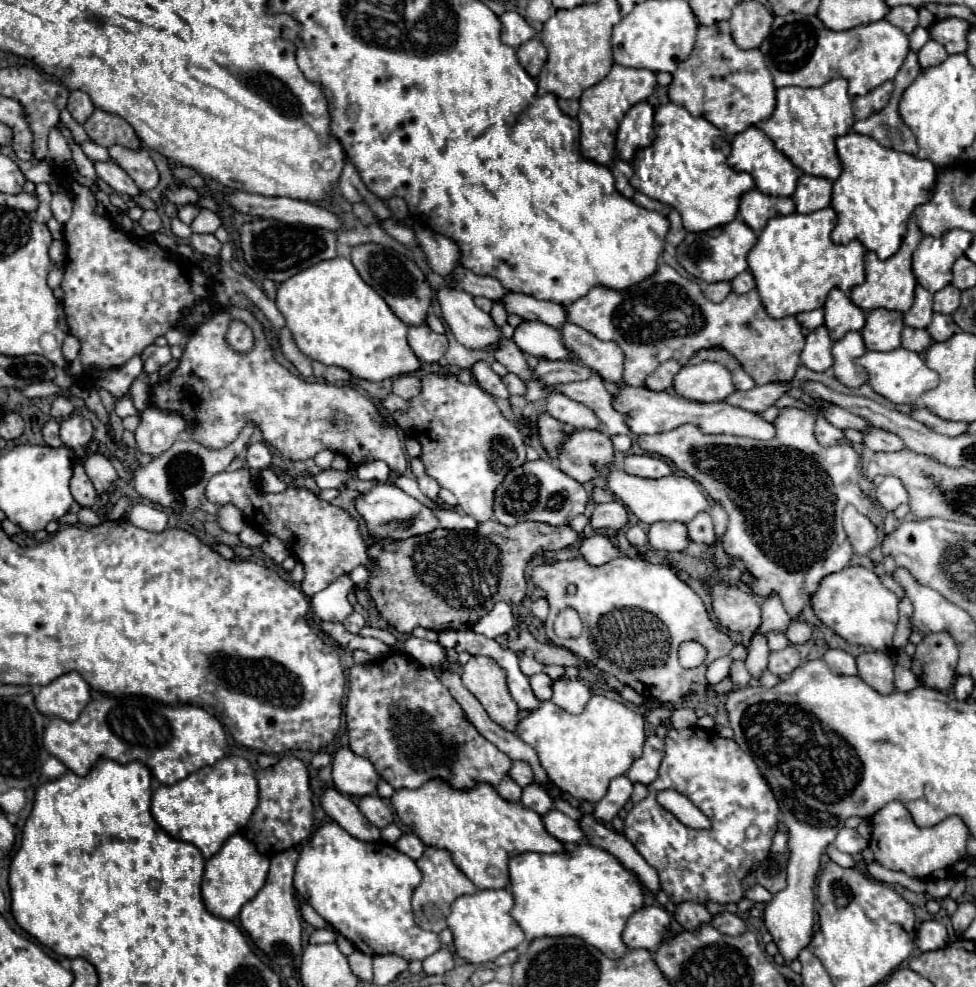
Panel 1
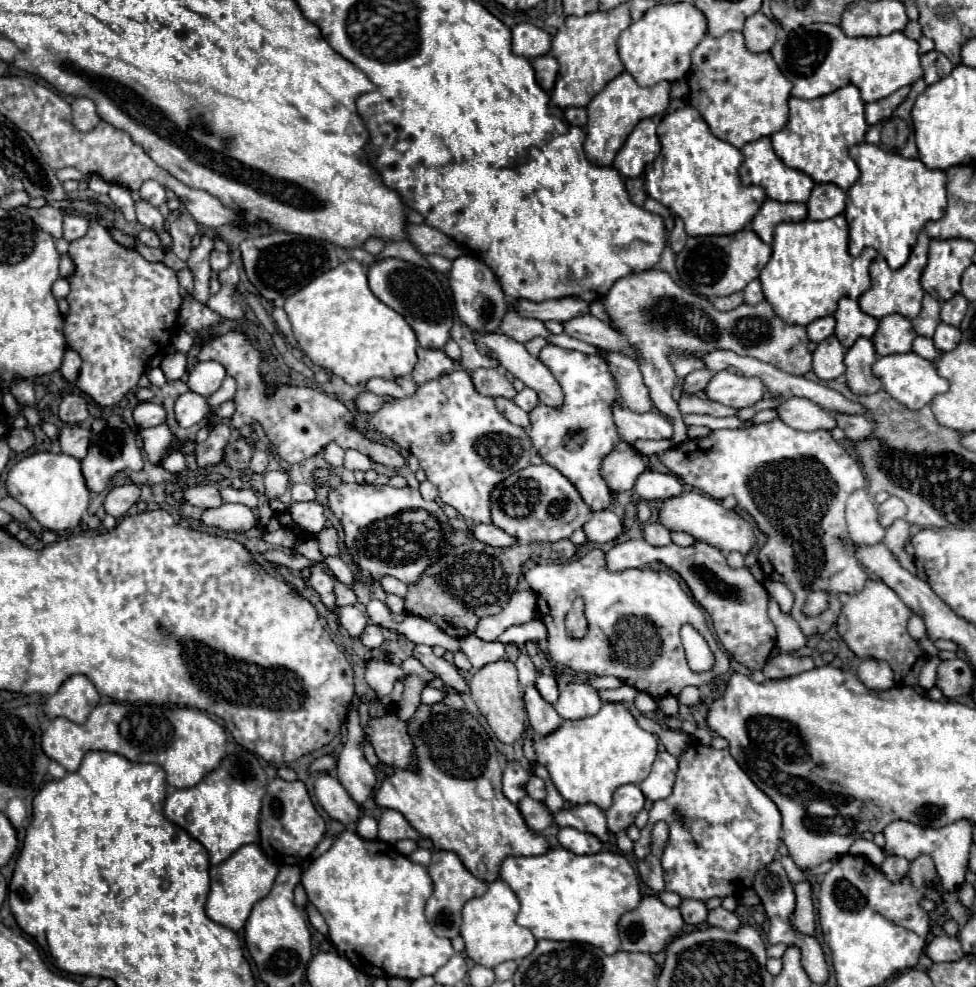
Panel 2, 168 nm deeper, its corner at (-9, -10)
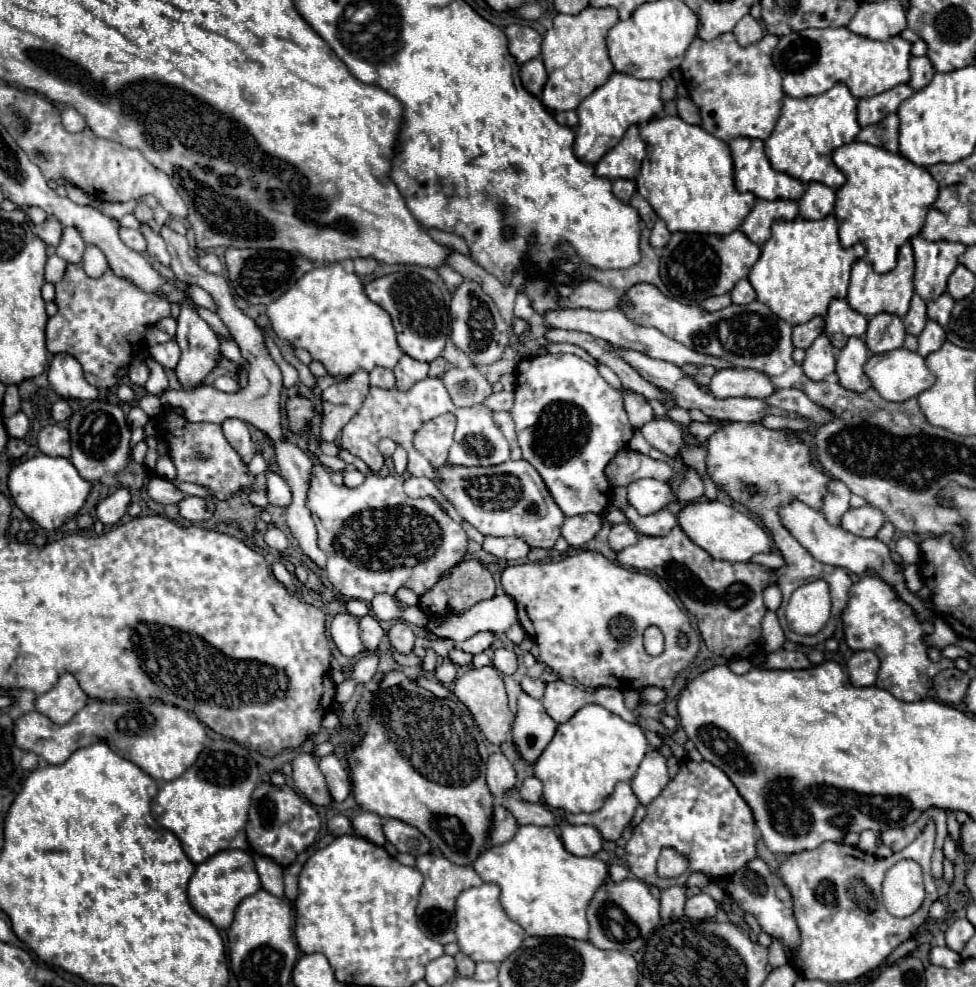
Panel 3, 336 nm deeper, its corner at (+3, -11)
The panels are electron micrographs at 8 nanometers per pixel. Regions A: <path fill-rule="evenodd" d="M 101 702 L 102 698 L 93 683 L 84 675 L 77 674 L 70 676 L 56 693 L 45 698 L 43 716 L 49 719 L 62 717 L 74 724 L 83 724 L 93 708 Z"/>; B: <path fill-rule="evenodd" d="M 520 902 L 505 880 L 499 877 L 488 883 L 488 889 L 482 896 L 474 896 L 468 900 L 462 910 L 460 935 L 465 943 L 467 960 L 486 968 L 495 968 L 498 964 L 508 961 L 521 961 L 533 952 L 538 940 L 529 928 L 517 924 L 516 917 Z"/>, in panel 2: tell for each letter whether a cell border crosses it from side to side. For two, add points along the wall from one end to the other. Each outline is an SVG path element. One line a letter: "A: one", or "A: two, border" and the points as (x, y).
A: one
B: one

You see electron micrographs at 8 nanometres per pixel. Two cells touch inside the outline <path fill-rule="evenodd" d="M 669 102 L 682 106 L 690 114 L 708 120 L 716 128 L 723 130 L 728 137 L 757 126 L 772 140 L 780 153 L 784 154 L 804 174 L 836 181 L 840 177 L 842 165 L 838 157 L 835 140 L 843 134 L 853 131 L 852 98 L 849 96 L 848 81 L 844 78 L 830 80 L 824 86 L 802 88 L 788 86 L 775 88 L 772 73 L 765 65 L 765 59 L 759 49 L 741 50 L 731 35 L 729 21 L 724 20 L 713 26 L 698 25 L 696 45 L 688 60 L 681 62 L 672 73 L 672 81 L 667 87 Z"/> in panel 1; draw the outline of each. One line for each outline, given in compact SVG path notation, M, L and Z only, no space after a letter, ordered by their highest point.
M724 20L713 26L698 25L696 45L688 60L681 62L672 73L672 81L667 87L669 102L682 106L690 114L708 120L716 128L723 130L728 137L744 132L747 128L768 121L776 106L776 89L772 73L765 65L765 59L759 49L741 50L731 35L729 21Z
M844 78L830 80L824 86L816 88L798 86L777 88L774 112L768 121L760 122L757 127L802 173L836 181L840 177L842 165L835 140L853 131L855 124L852 98L847 89L848 81Z

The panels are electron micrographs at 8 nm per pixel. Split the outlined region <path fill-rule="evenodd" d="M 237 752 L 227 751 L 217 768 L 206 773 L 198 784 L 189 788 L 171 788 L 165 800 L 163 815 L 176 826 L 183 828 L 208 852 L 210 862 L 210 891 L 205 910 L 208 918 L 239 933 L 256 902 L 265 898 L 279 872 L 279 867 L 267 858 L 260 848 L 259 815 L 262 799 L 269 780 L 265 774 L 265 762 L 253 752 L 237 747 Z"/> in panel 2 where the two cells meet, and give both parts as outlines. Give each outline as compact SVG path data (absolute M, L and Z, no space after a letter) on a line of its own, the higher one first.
M237 747L237 752L227 751L217 768L206 773L198 784L189 788L171 788L165 800L163 815L176 826L183 828L194 840L200 842L208 852L210 867L227 860L233 852L245 844L260 843L259 815L262 799L269 780L265 774L265 762L253 752Z
M258 843L241 846L227 860L210 867L210 891L205 903L208 918L239 933L253 905L269 894L278 872L279 867L267 858Z

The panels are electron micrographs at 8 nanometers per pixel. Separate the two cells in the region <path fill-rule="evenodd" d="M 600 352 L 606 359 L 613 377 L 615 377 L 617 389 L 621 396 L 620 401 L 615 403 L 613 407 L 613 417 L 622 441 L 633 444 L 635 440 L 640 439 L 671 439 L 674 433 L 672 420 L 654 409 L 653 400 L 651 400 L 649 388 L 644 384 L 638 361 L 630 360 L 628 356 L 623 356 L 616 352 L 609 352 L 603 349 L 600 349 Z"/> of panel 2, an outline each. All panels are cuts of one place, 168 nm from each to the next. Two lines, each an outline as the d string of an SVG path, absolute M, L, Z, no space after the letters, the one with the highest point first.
M600 349L600 352L617 382L617 389L621 396L619 402L639 414L654 411L653 400L649 388L644 384L638 361L630 360L628 356L616 352L603 349Z
M618 402L613 407L613 417L622 441L629 444L640 439L671 439L674 433L672 420L656 410L639 414Z

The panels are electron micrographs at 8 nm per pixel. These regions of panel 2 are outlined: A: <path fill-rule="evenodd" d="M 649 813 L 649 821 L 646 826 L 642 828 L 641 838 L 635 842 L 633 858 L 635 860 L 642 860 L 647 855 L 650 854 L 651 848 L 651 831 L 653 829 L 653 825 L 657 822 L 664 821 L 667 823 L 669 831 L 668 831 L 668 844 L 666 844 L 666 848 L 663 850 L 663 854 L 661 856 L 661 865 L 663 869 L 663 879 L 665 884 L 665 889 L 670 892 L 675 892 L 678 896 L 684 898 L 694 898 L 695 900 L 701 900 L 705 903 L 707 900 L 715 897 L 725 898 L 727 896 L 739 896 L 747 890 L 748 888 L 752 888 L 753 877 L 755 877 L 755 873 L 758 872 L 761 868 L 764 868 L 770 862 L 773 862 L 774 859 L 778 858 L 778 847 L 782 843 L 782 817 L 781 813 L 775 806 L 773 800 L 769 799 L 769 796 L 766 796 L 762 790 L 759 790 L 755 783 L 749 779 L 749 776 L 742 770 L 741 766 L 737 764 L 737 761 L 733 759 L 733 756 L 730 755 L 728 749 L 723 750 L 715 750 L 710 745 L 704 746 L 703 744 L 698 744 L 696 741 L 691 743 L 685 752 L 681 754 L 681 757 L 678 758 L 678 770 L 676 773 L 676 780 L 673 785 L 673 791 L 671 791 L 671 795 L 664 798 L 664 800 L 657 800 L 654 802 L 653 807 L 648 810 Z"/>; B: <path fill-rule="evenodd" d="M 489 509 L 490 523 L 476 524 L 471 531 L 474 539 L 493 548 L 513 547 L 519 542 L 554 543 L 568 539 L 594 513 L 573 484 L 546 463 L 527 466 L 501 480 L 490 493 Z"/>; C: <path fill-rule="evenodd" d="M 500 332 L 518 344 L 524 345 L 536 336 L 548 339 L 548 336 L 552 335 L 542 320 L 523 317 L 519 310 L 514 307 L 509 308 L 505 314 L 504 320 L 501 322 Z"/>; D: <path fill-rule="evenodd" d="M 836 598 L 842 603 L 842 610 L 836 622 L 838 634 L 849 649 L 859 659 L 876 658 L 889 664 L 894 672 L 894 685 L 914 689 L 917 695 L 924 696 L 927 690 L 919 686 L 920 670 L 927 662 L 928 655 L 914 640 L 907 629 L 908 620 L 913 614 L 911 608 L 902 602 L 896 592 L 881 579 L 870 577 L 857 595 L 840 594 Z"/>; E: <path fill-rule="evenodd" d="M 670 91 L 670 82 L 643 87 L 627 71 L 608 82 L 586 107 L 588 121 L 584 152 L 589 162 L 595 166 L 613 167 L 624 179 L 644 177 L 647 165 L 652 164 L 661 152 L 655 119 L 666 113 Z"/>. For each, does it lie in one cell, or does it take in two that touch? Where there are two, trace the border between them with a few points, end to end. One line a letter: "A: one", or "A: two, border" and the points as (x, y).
A: one
B: two, border (490, 523), (513, 535), (519, 541)
C: one
D: one
E: two, border (655, 118), (651, 116), (644, 117), (636, 124), (614, 155), (611, 163), (612, 166)

